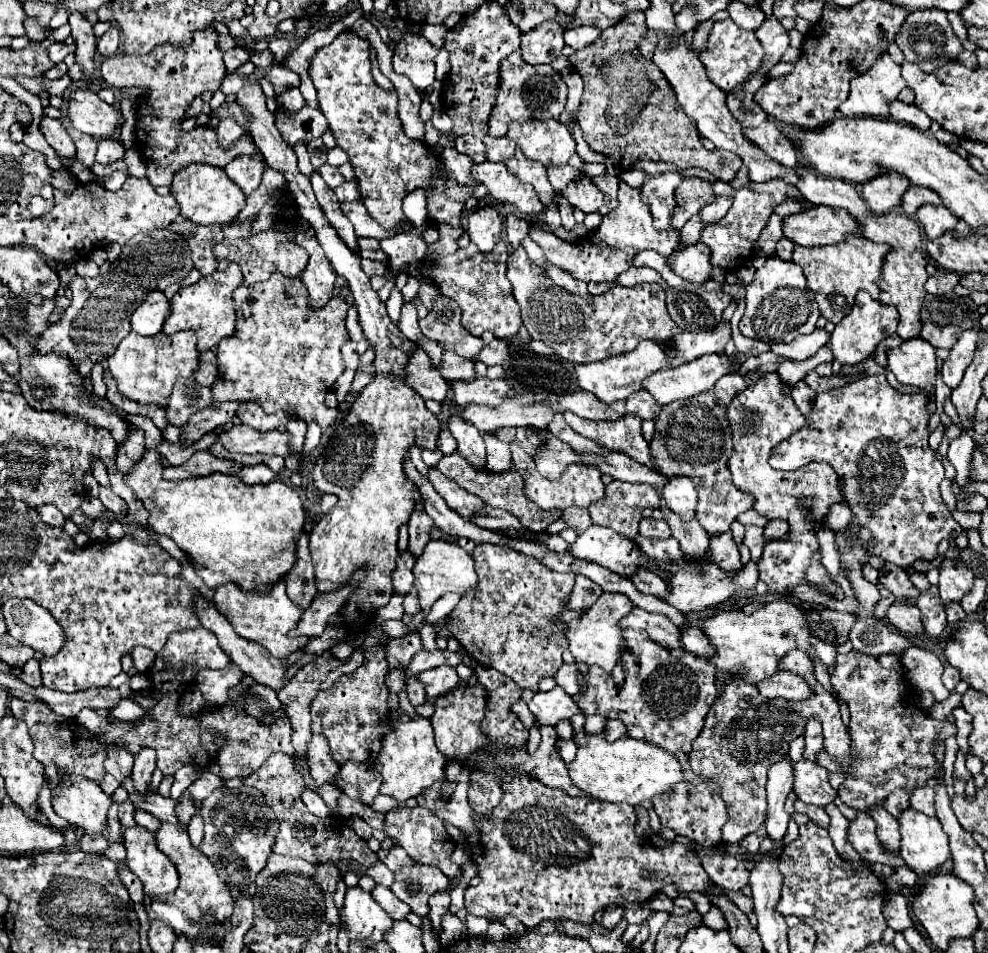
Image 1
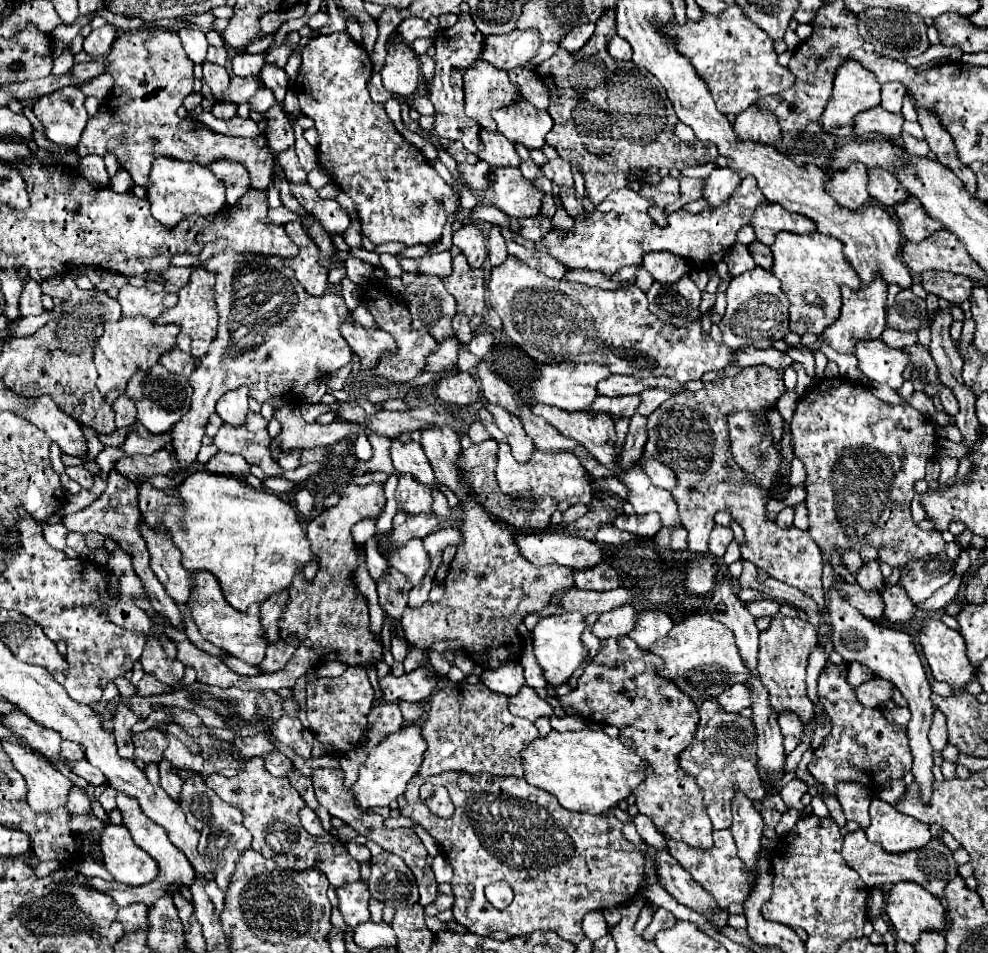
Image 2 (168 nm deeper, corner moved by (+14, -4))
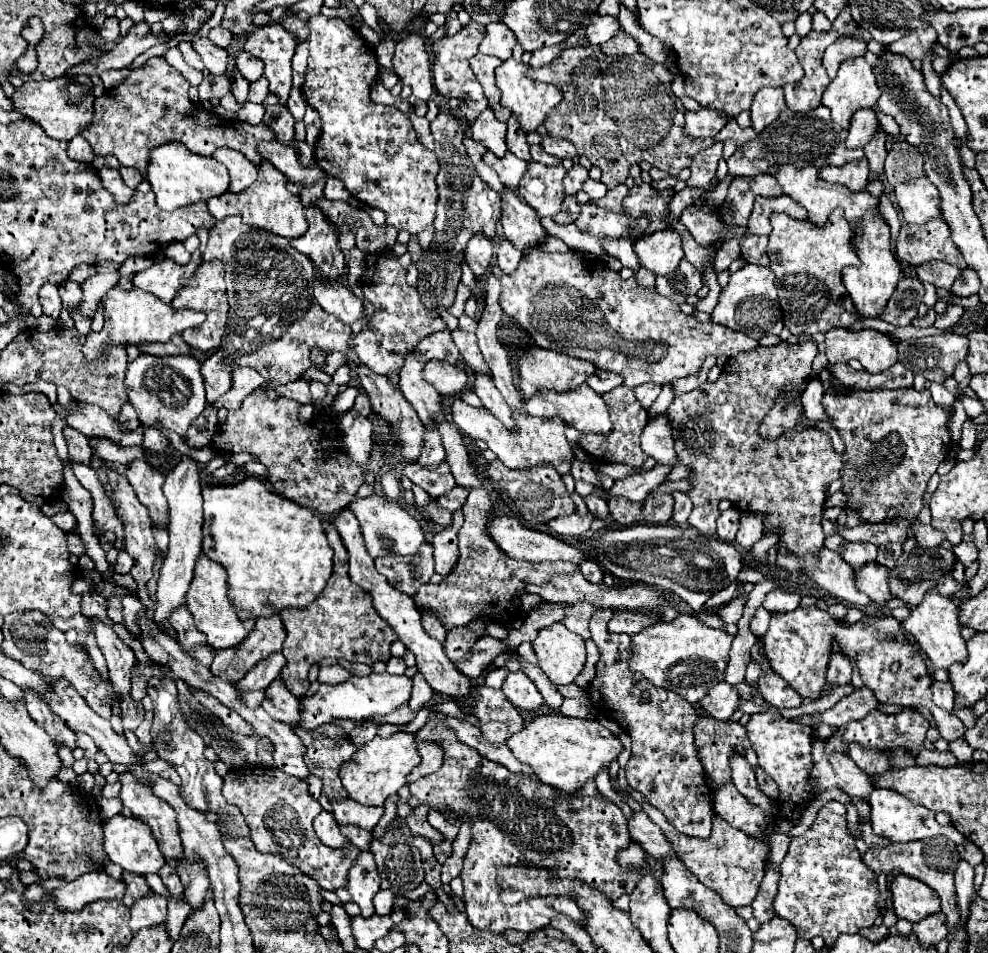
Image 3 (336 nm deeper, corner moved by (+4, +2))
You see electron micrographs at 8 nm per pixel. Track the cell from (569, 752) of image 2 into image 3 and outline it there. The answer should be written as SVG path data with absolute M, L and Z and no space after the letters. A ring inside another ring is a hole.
M560 712L538 714L534 718L528 716L524 720L524 728L512 734L506 740L506 746L520 762L530 764L534 772L538 772L542 784L568 794L578 792L586 780L594 778L600 768L610 766L622 752L620 740L600 722L592 718L568 718Z

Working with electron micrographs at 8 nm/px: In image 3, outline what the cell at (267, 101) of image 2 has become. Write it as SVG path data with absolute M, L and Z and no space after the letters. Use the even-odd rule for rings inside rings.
M258 78L256 82L250 84L250 94L248 94L248 102L254 102L254 104L262 104L262 100L268 96L268 82L266 78Z

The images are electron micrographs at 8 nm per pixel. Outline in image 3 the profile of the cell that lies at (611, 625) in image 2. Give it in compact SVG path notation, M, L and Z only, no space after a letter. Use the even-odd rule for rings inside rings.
M574 602L574 604L568 604L566 608L566 614L562 618L562 624L566 624L568 630L580 634L584 640L590 638L590 630L588 630L588 622L590 622L590 616L594 614L596 606L592 606L590 602Z

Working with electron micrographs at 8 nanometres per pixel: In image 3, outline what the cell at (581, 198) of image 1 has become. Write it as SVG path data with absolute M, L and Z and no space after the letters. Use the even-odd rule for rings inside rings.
M544 134L542 136L542 148L548 154L554 154L558 158L572 158L576 156L576 148L572 142L560 138L560 136L552 136L552 134Z

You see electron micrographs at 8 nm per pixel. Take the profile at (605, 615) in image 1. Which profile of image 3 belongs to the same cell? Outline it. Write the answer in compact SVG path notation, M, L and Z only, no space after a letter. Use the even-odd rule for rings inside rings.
M554 622L538 632L532 648L538 658L538 666L556 686L572 684L586 664L584 640L570 632L562 622Z

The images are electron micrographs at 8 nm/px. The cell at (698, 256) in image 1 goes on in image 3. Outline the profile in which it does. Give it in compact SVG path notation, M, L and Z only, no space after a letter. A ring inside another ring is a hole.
M658 230L650 236L642 236L634 242L634 252L642 268L648 268L656 274L670 274L678 268L684 258L682 238L676 230Z

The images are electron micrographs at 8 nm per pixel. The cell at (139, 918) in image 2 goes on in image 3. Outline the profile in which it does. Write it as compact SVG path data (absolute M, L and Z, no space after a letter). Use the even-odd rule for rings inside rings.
M124 872L122 874L122 882L126 884L126 894L122 898L122 902L130 908L134 904L134 900L150 894L150 886L146 884L144 876L134 876L132 872Z

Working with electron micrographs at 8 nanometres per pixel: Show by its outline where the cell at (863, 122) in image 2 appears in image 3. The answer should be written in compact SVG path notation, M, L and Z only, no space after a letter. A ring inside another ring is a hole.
M872 108L854 112L854 116L850 120L850 128L848 128L846 148L864 148L864 144L868 144L868 140L872 140L872 136L876 134L878 126L880 124L878 124L878 118Z

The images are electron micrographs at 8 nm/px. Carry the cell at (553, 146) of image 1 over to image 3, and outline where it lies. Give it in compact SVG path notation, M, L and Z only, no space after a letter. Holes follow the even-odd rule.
M508 58L506 62L502 62L502 66L496 68L496 86L502 92L502 106L508 106L518 116L522 130L530 132L542 124L542 120L544 120L546 112L550 112L550 108L556 108L560 104L562 92L554 84L532 80L526 74L526 70L528 70L528 64L516 62L514 58Z

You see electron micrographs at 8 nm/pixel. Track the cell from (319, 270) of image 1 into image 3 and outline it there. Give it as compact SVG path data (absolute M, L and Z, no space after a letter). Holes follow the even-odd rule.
M306 208L306 220L310 224L308 232L296 240L290 240L294 248L304 252L326 278L338 280L344 270L344 254L338 246L338 230L334 224L320 212L320 208Z

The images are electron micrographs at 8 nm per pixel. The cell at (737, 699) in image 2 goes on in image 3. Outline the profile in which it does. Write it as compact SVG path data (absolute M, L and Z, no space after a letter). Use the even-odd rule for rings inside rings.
M720 682L710 686L710 692L698 702L698 706L716 720L728 720L740 706L740 696L736 694L734 686Z

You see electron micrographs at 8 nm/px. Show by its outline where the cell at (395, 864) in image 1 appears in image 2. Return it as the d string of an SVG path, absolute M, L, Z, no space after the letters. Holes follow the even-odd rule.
M350 840L350 842L346 842L346 848L348 848L348 854L356 860L356 862L360 862L360 864L370 864L370 850L366 848L366 846L362 846L362 844L356 844L356 840Z

